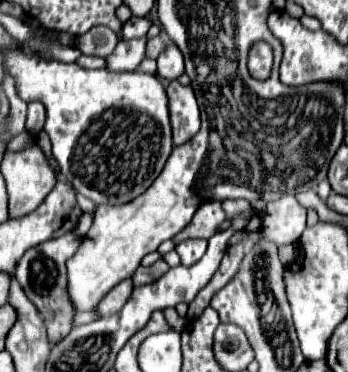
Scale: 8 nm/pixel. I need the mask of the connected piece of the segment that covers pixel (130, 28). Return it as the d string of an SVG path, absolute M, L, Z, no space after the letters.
M131 17L129 21L123 23L123 39L133 39L133 37L143 37L147 35L147 29L149 29L151 21L147 21L145 17Z

